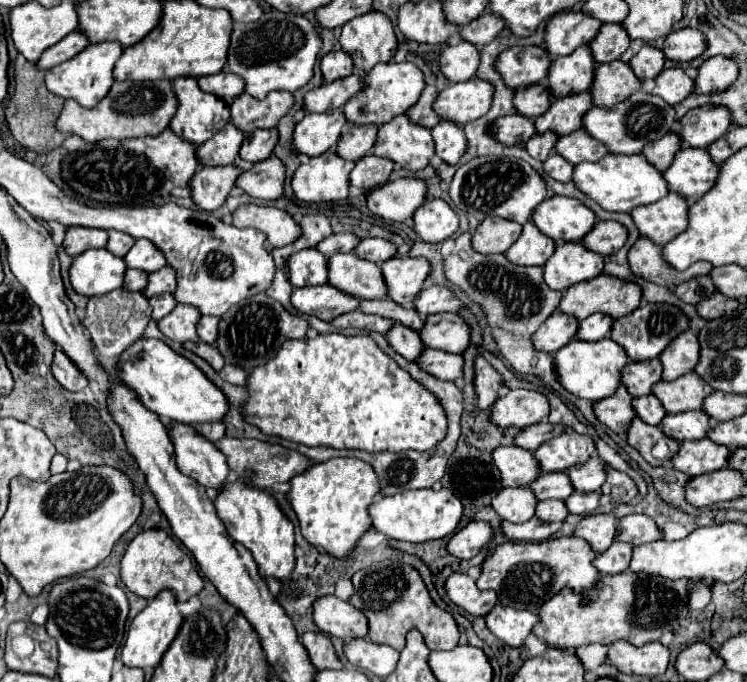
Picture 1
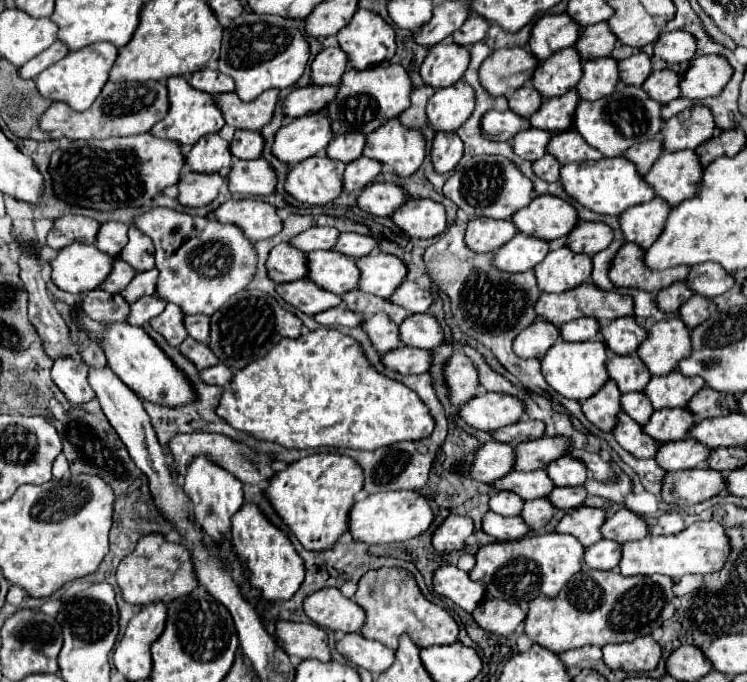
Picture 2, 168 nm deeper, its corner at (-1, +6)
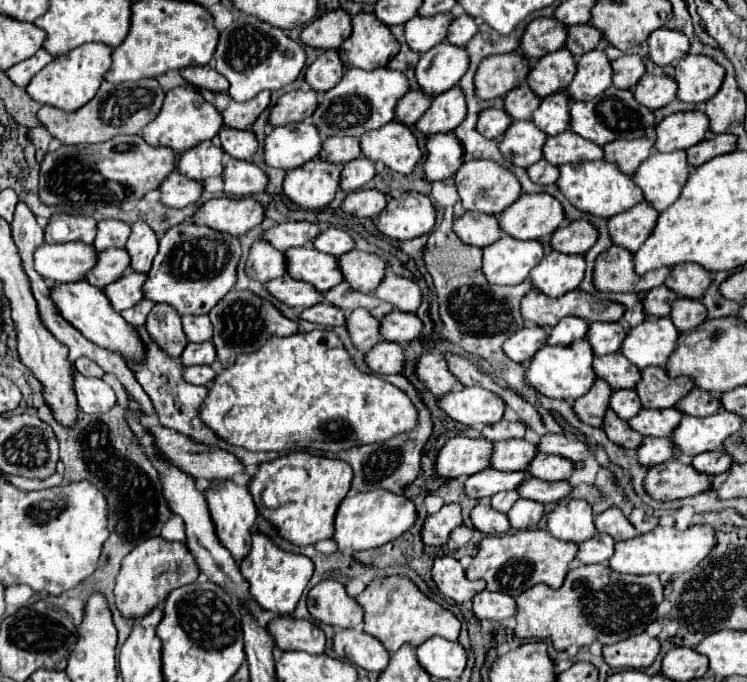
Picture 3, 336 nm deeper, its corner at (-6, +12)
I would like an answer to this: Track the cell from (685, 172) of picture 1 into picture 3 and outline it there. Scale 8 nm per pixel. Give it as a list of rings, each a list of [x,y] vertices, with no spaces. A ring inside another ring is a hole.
[[[676,150],[670,154],[654,152],[640,164],[632,180],[642,188],[644,200],[652,204],[654,210],[666,210],[682,192],[688,178],[686,152]]]

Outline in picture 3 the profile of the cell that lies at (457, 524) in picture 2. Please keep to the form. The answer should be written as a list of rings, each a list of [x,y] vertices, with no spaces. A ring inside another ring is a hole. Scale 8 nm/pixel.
[[[446,504],[440,512],[426,516],[420,538],[428,546],[442,546],[448,542],[450,532],[462,524],[462,510],[458,504]]]

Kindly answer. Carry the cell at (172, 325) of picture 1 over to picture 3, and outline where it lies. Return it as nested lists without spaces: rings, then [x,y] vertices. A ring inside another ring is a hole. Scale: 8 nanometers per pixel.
[[[156,304],[146,320],[146,330],[150,338],[164,350],[170,358],[180,358],[188,340],[180,324],[178,312],[168,308],[168,304]]]

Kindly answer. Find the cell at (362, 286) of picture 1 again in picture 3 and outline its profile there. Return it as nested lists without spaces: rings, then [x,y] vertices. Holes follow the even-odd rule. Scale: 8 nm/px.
[[[302,246],[302,248],[288,248],[284,252],[284,258],[288,276],[312,284],[322,294],[342,282],[338,260],[330,254]]]

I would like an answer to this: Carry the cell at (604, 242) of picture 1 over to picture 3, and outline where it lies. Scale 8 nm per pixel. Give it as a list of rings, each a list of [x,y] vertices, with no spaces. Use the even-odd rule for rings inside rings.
[[[586,220],[568,222],[550,236],[550,248],[562,254],[586,254],[596,244],[598,232]]]

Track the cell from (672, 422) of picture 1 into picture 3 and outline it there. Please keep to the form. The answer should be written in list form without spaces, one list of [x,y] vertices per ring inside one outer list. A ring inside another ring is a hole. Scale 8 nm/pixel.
[[[676,408],[640,410],[632,420],[628,420],[628,426],[642,436],[670,436],[672,430],[680,424],[682,416],[684,414]]]

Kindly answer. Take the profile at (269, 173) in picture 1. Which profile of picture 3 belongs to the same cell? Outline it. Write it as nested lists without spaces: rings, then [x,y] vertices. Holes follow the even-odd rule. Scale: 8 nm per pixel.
[[[226,158],[224,160],[224,192],[232,196],[250,196],[264,192],[268,178],[252,162]]]

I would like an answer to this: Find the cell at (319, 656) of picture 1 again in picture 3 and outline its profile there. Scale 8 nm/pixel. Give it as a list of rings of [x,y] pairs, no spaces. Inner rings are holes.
[[[276,616],[272,622],[268,622],[266,630],[272,634],[274,644],[282,652],[300,650],[308,654],[322,654],[326,646],[324,632],[318,626],[314,626],[310,620]]]

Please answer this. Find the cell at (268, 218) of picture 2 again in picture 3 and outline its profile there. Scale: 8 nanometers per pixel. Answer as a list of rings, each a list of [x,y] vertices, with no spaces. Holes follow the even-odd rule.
[[[218,198],[198,206],[192,214],[194,224],[214,228],[232,236],[242,236],[264,220],[264,208],[252,198]]]

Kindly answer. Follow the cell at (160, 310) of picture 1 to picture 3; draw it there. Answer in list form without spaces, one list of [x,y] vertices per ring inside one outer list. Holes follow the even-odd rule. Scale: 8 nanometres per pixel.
[[[140,300],[134,308],[128,308],[128,310],[124,310],[122,312],[122,318],[126,318],[126,322],[128,324],[132,324],[134,328],[138,328],[138,326],[142,326],[144,322],[146,322],[146,316],[148,316],[148,312],[152,310],[152,302],[150,300]]]

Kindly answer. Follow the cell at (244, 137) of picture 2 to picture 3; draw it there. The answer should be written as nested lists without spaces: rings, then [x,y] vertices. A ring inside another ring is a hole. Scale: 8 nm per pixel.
[[[224,128],[218,134],[220,138],[220,148],[236,160],[252,160],[258,142],[252,130],[234,130],[234,128]]]

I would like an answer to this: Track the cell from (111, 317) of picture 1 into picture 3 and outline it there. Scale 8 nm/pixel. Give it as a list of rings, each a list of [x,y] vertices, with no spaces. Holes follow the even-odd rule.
[[[78,358],[78,360],[74,362],[74,366],[76,366],[76,370],[78,370],[80,374],[84,374],[84,376],[90,376],[90,378],[102,378],[102,376],[104,376],[102,368],[98,368],[98,364],[94,364],[90,358]]]

